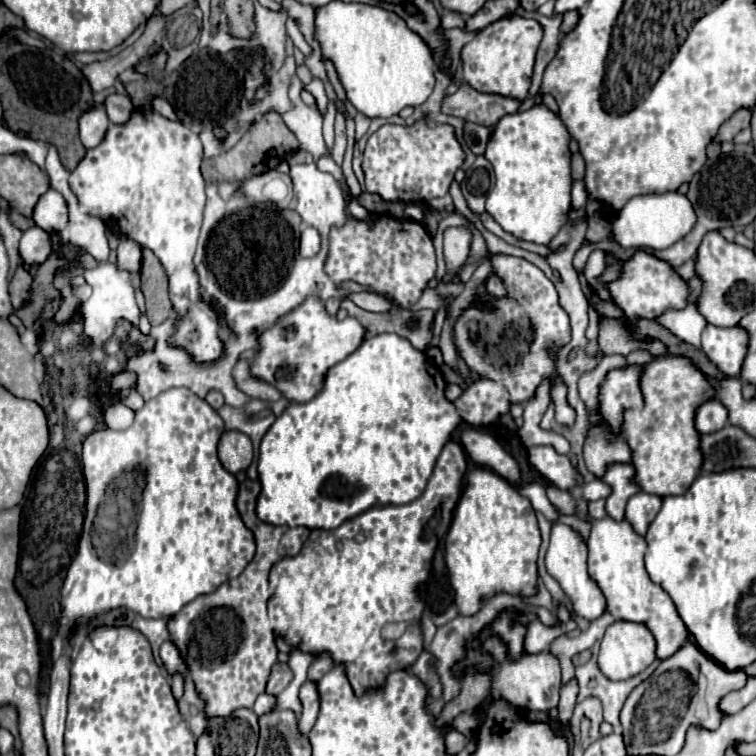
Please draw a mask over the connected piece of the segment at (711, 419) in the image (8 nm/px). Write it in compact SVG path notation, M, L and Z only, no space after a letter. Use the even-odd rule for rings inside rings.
M718 399L704 401L696 411L696 431L700 435L708 435L714 431L720 431L728 423L726 407Z

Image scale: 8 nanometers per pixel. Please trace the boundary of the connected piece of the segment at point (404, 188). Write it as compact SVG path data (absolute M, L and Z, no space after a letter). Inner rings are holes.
M426 121L414 125L382 125L368 137L362 171L366 177L366 191L380 195L384 201L428 203L434 197L444 197L454 179L456 169L464 161L464 151L454 137L450 125L430 129Z

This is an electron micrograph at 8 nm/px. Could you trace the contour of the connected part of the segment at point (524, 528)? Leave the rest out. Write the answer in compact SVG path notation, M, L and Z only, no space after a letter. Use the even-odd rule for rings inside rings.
M472 469L446 533L446 569L458 611L474 615L482 607L482 597L492 597L500 591L534 595L538 547L540 531L530 501L494 471Z

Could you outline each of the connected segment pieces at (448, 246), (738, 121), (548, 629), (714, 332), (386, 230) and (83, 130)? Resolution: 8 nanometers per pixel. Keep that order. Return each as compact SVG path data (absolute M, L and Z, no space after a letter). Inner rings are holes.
M450 227L444 231L444 257L448 265L448 273L442 279L442 283L448 283L456 269L466 263L468 253L470 253L470 243L472 243L472 231L470 227Z
M738 109L718 131L716 139L718 143L724 143L724 141L730 141L738 131L750 127L750 119L752 119L752 111L750 109Z
M534 619L528 623L528 635L524 641L524 649L526 649L526 653L548 651L550 645L554 643L554 639L558 639L560 635L566 635L576 628L577 624L572 619L566 623L558 623L558 625L544 625L540 619Z
M706 325L702 333L704 353L728 377L736 377L740 373L746 355L746 345L748 345L748 335L738 325L728 329Z
M378 217L372 229L368 229L368 223L350 219L344 227L330 231L330 253L324 271L336 281L370 285L378 293L392 295L400 307L408 307L418 301L426 283L436 273L432 237L422 223L408 219Z
M96 103L90 107L90 111L84 111L78 119L78 129L80 129L82 145L86 149L96 147L108 129L108 117L104 111L104 105Z

